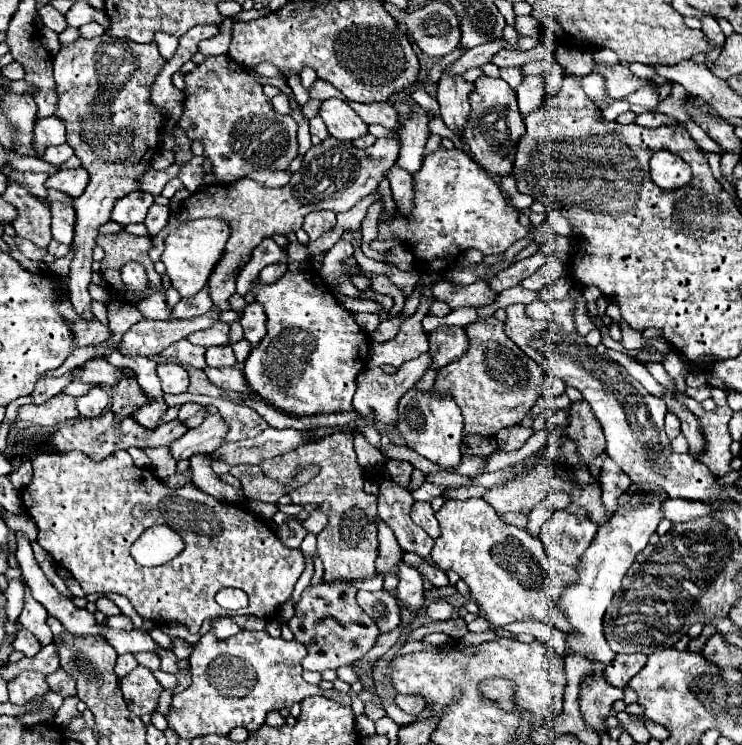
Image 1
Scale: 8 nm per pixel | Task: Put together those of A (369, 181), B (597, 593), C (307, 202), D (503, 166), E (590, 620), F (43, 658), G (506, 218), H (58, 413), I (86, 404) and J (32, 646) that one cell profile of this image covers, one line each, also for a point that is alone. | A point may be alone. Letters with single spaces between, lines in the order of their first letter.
A C
B E
D
F
G
H
I
J

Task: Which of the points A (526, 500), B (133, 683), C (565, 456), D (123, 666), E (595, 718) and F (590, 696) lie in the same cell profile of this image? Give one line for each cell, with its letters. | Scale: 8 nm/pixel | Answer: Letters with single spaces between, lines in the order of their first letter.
A C
B
D
E F

